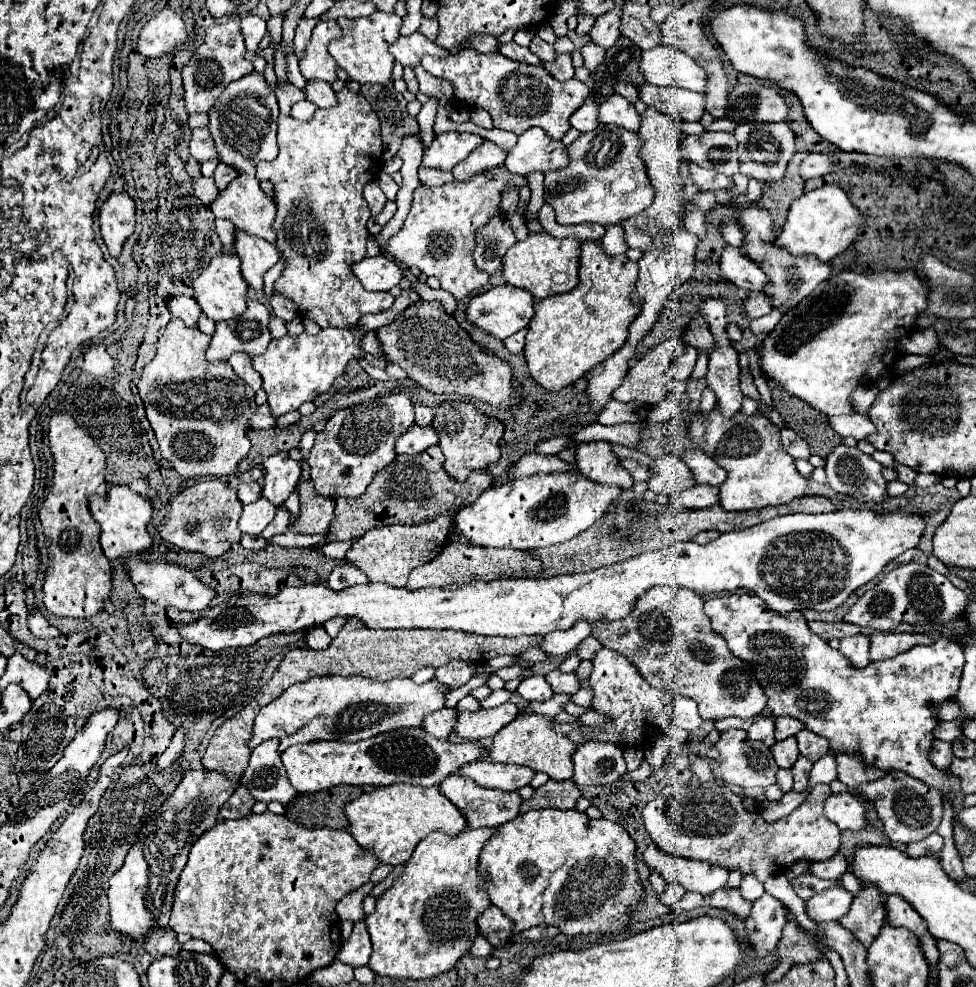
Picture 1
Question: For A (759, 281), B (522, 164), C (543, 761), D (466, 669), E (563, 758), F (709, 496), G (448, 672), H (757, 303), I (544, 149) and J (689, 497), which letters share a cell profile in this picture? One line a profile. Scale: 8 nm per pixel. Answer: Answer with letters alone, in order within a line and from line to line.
A
B I
C E
D G
F J
H

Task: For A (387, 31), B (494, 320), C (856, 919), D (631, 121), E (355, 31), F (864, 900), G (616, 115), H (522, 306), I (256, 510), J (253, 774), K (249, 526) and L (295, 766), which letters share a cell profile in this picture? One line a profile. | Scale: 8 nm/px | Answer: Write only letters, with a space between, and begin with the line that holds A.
A E
B H
C F
D G
I K
J
L

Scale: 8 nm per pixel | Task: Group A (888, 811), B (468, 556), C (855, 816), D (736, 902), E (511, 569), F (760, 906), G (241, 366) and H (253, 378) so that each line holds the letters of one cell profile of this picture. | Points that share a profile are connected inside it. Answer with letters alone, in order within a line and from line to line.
A
B E
C
D
F
G H

